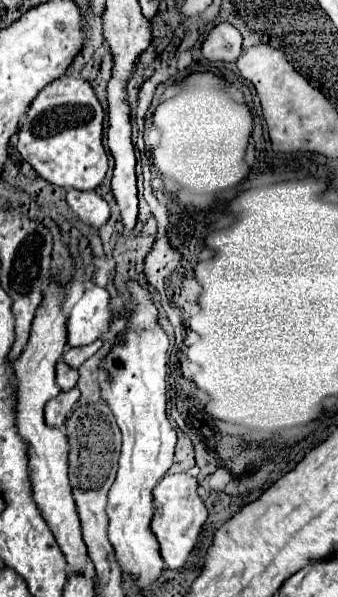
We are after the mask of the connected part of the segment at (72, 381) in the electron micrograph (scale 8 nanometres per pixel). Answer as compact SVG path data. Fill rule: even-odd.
M60 360L60 364L56 366L56 380L58 380L58 386L62 392L68 392L76 386L78 382L78 370L76 368L70 368L64 360Z

